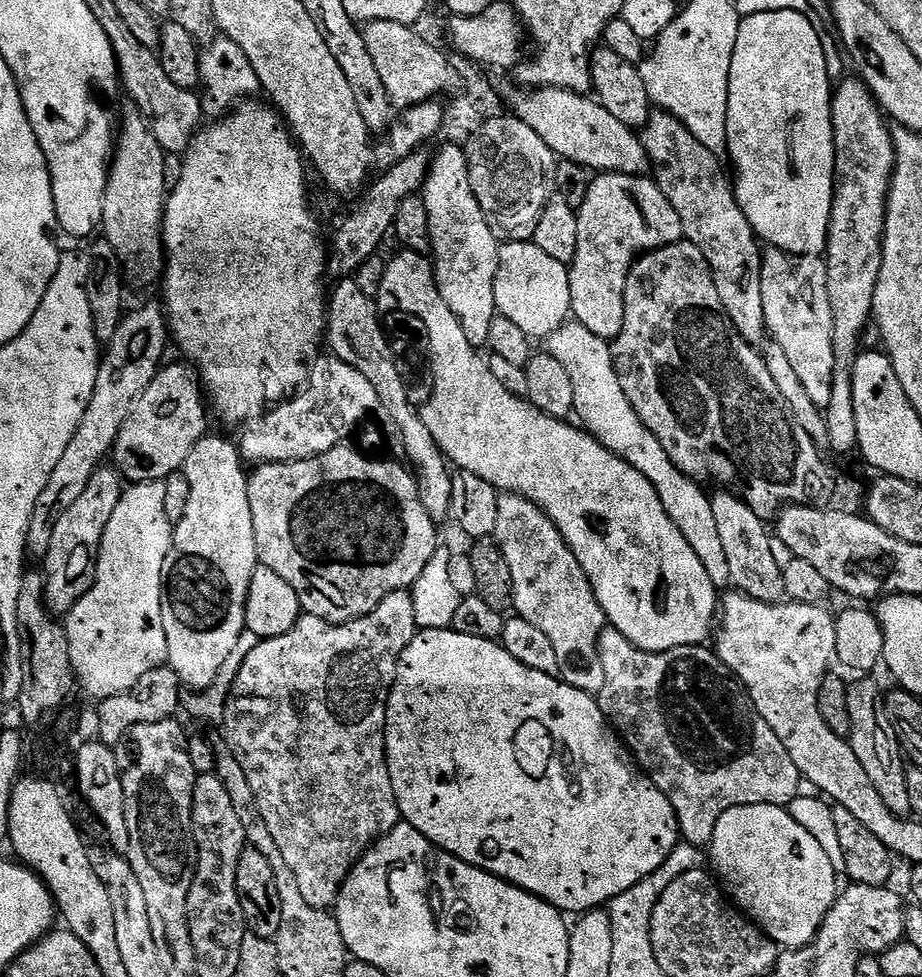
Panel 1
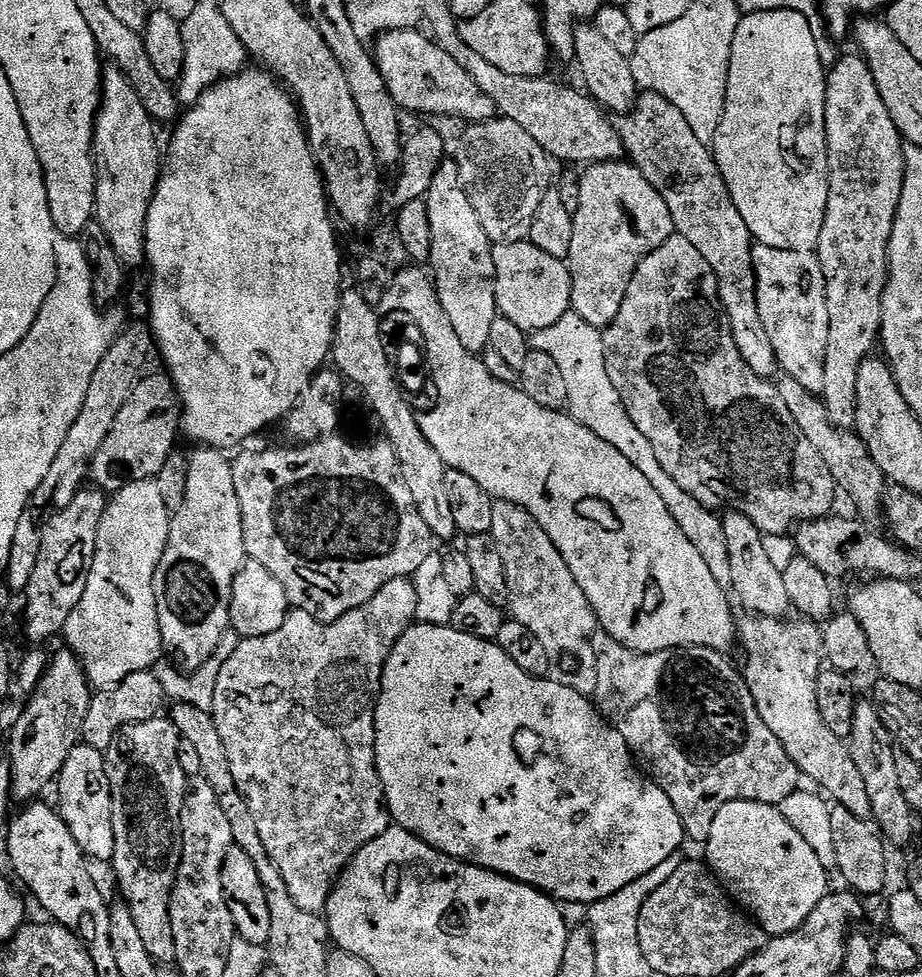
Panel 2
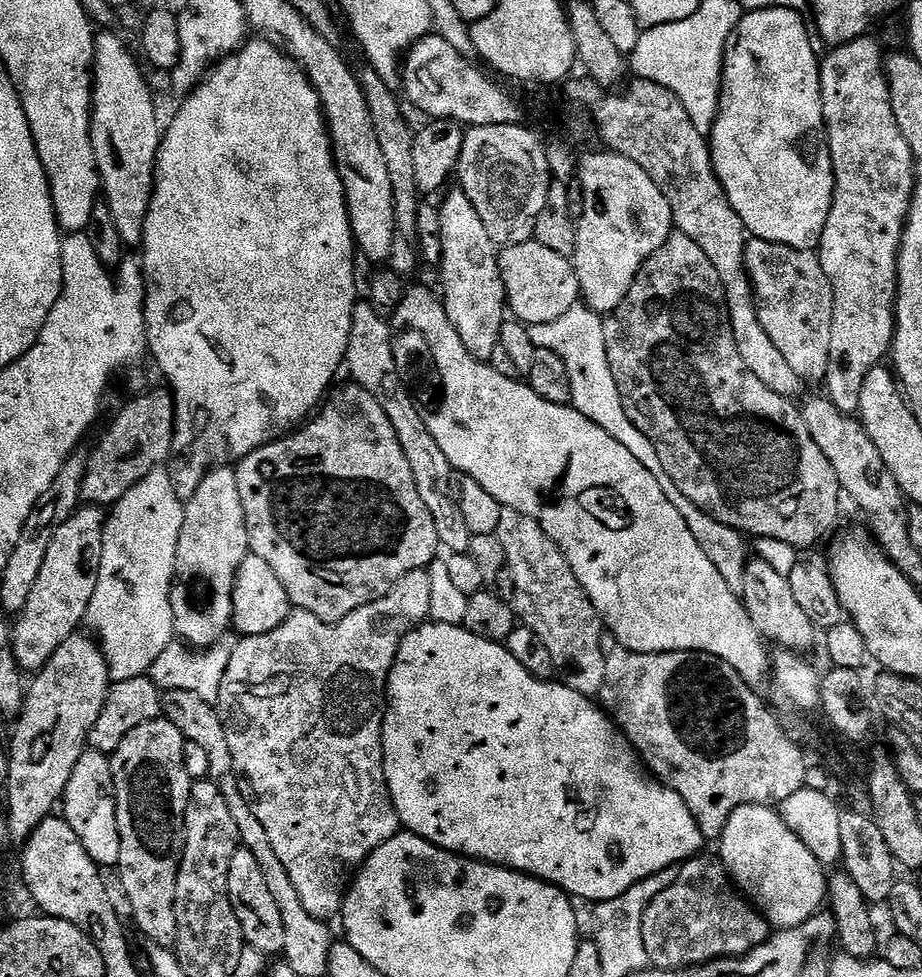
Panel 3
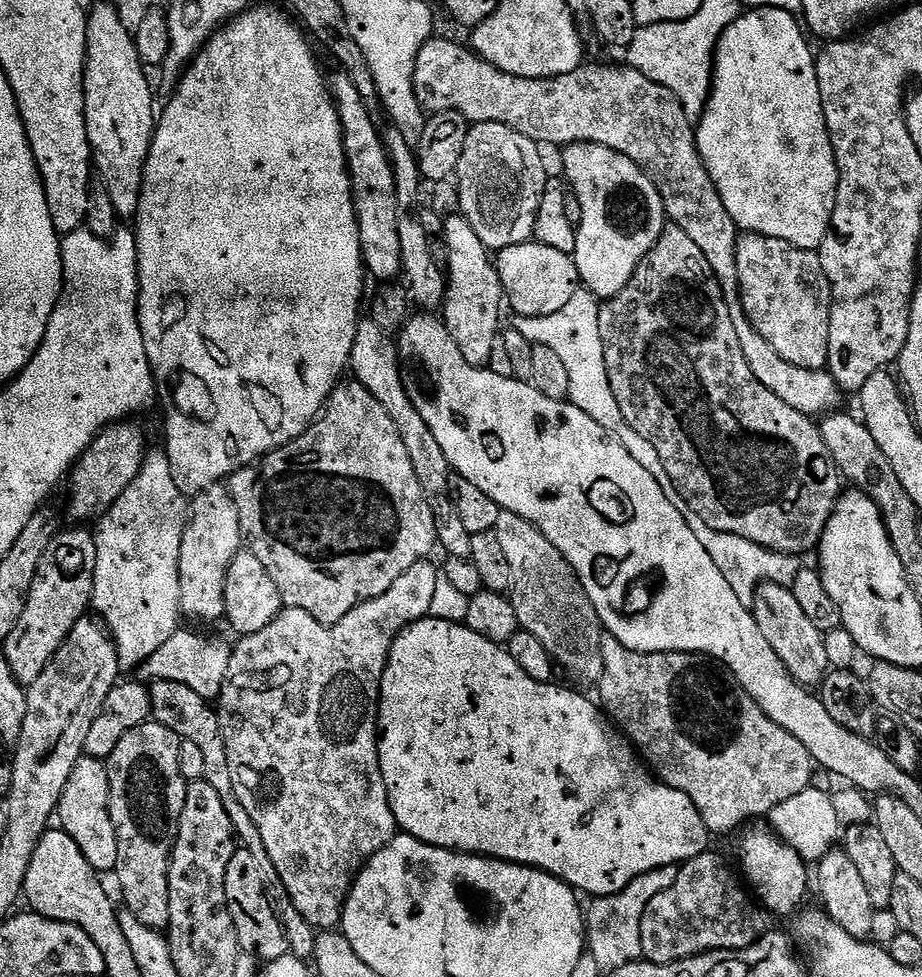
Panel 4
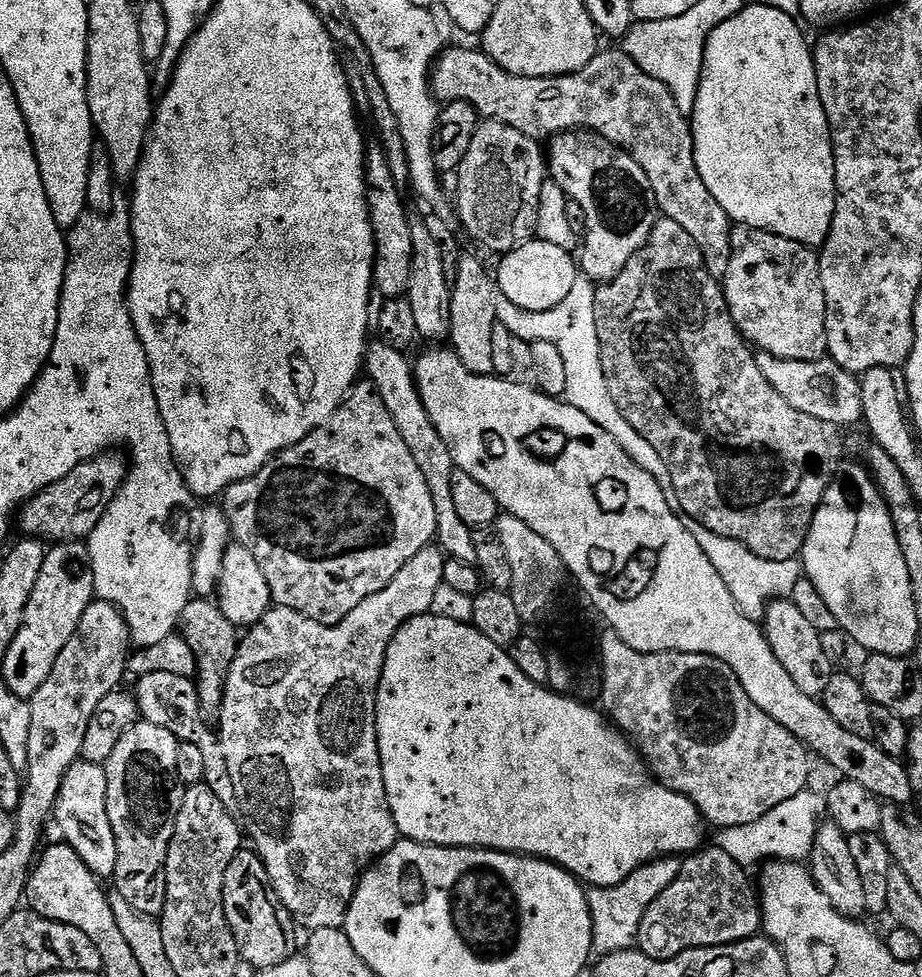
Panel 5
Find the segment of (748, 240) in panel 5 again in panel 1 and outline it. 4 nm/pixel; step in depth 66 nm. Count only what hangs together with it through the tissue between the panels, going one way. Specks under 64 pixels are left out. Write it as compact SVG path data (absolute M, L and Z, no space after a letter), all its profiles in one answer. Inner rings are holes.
M769 247L763 253L760 273L767 335L771 343L782 346L794 374L798 374L806 394L810 394L810 402L818 409L827 409L836 369L827 263L820 256L795 256L781 248Z

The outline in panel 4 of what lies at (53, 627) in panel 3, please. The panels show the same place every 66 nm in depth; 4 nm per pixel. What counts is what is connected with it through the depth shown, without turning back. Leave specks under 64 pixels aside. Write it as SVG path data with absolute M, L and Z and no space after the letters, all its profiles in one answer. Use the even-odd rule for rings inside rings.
M72 526L67 530L56 533L55 538L50 542L46 554L42 554L42 562L38 562L38 574L34 574L34 586L30 586L30 598L26 598L26 610L18 626L14 626L14 634L3 641L2 654L6 662L10 662L10 670L14 670L14 678L25 686L38 682L42 678L42 670L50 666L54 654L66 642L70 630L74 630L77 622L85 619L92 603L92 591L94 590L94 570L96 569L96 537L87 527Z

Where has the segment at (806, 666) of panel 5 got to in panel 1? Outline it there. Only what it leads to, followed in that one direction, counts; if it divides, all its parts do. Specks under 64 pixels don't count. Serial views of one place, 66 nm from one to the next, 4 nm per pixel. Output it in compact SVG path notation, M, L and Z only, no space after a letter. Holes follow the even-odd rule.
M720 490L717 496L711 497L711 502L718 535L726 553L726 563L730 566L731 587L767 604L783 601L784 570L778 566L778 562L774 562L773 537L769 529L768 532L764 529L767 528L765 521L731 490Z

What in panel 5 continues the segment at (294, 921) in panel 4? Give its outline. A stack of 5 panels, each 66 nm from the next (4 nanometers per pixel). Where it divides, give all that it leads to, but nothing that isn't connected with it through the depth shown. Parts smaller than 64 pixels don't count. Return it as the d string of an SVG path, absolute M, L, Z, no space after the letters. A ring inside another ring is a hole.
M148 673L136 682L136 710L143 723L162 726L162 730L170 730L170 734L174 734L177 740L198 746L202 759L206 761L204 783L210 790L214 790L214 794L218 794L222 806L226 806L233 814L239 813L240 803L238 794L234 791L234 781L230 779L230 766L226 766L226 754L222 754L219 735L213 729L212 732L208 729L209 721L200 707L195 679L182 674Z

